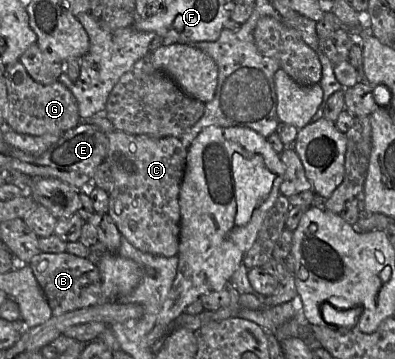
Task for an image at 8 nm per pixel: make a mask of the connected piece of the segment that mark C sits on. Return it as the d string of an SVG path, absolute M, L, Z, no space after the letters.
M113 130L106 134L106 161L113 176L108 212L120 233L138 250L163 256L178 255L181 214L179 193L187 150L176 137L154 138Z

